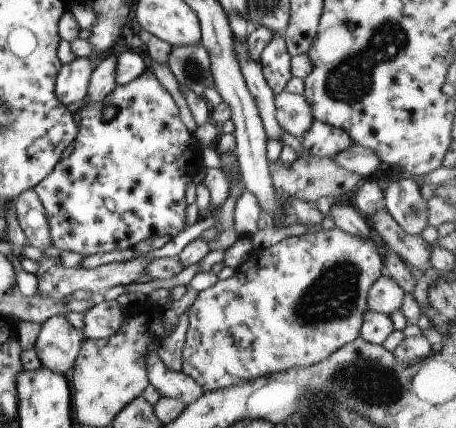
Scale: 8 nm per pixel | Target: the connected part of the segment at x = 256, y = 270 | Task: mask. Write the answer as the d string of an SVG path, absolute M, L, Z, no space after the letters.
M335 227L288 237L276 245L270 246L265 252L257 251L251 254L246 262L243 262L235 269L235 273L230 278L218 280L214 286L199 292L198 297L190 306L188 310L189 326L181 357L183 373L190 376L204 390L204 393L212 392L213 390L220 390L220 388L230 388L238 382L250 382L250 380L256 380L262 378L262 376L270 376L270 374L278 374L278 372L290 372L292 368L306 368L318 364L318 362L326 360L328 356L334 354L336 350L342 348L345 344L354 342L360 337L364 314L369 310L366 302L368 290L385 272L380 245L378 238L374 235L370 237L352 236L352 234Z

